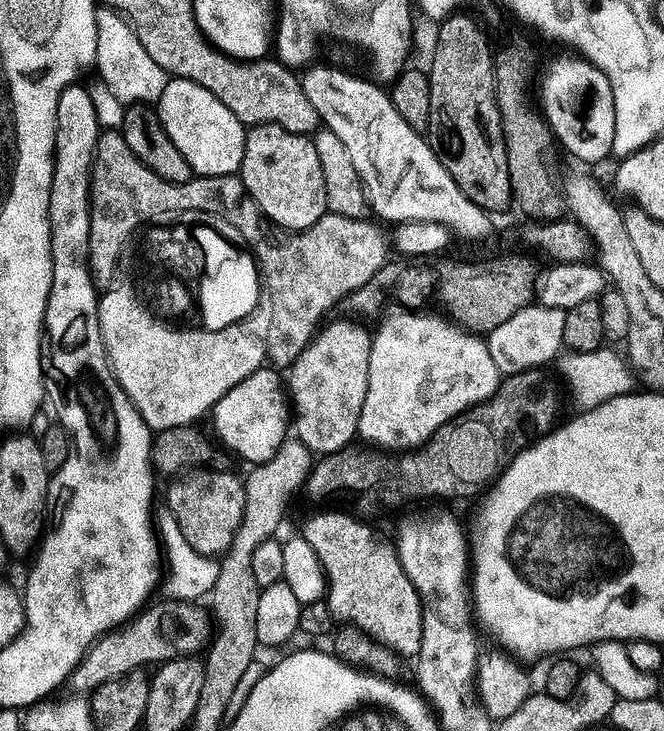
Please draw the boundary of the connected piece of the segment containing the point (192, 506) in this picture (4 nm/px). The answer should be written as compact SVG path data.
M204 470L175 481L174 519L181 524L190 546L202 556L223 557L232 548L236 532L245 517L245 481L230 473L228 470Z

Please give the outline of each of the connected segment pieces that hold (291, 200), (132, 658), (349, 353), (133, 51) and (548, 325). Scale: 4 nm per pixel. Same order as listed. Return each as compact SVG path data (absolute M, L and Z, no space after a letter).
M263 124L251 129L239 175L254 202L279 228L305 232L329 215L326 178L322 174L315 139L290 134L290 130L282 130L277 124Z
M166 602L164 606L151 605L143 609L127 626L109 633L88 652L76 668L70 686L77 695L88 696L110 681L128 677L141 671L146 664L159 666L179 657L176 628L182 619L182 648L185 655L199 653L200 643L207 645L214 636L211 611L201 603Z
M344 319L348 320L329 323L290 369L290 404L294 409L295 435L320 458L353 447L360 435L366 390L370 390L373 333L367 332L360 325L363 323L355 319Z
M102 6L97 9L96 17L98 18L96 70L99 70L109 94L118 103L124 104L123 106L158 104L170 79L168 73L146 53L133 28L119 12Z
M533 306L522 310L520 314L511 318L510 322L503 323L486 336L490 356L494 358L494 366L498 366L498 370L505 377L547 369L565 351L567 317L567 312L553 308Z

